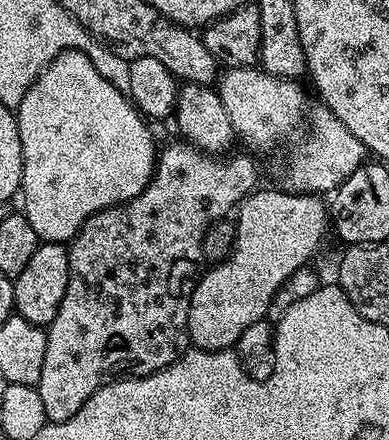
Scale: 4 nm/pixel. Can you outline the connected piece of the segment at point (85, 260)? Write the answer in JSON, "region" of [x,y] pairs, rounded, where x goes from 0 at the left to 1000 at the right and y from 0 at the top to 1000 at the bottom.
{"region":[[[458,323],[460,327],[429,327],[406,339],[404,361],[398,366],[398,393],[388,400],[388,411],[373,423],[373,432],[362,432],[362,441],[352,441],[352,450],[326,455],[316,464],[301,464],[290,473],[272,473],[257,482],[242,482],[221,505],[203,518],[203,530],[195,532],[193,543],[180,548],[172,584],[177,586],[177,650],[167,650],[167,677],[157,677],[157,698],[152,698],[152,711],[136,723],[136,732],[118,739],[116,752],[121,759],[121,775],[116,777],[116,832],[105,832],[105,859],[95,875],[100,893],[105,895],[105,914],[116,920],[116,941],[121,943],[123,957],[136,964],[154,964],[159,955],[175,955],[188,950],[188,941],[198,941],[198,932],[208,932],[208,923],[219,923],[219,914],[239,898],[249,886],[260,886],[260,877],[285,870],[288,864],[308,859],[324,859],[329,855],[380,855],[393,850],[404,841],[414,841],[424,832],[434,832],[447,823],[458,809],[465,807],[465,795],[483,789],[486,775],[481,768],[481,725],[486,723],[486,695],[491,693],[491,670],[501,657],[501,641],[506,630],[514,625],[517,607],[524,598],[522,586],[522,534],[532,520],[535,509],[545,509],[553,500],[571,500],[596,489],[599,475],[622,464],[627,450],[643,445],[648,436],[658,434],[661,420],[656,418],[666,409],[666,391],[656,384],[656,373],[645,364],[573,364],[584,359],[566,359],[560,352],[527,345],[519,336],[501,336],[494,327],[478,323]]]}

